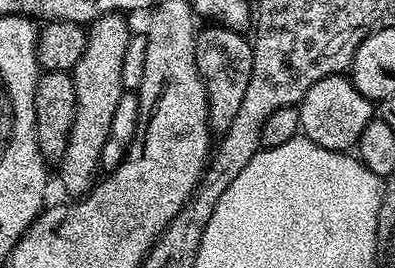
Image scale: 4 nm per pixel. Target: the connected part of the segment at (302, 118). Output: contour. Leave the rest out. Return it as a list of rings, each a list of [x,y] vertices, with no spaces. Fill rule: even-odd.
[[[345,73],[329,74],[324,76],[324,80],[316,80],[316,84],[312,84],[308,92],[304,92],[297,109],[301,133],[309,141],[315,142],[324,150],[343,152],[353,151],[357,147],[360,132],[368,128],[371,118],[376,114],[375,103],[365,98]]]

